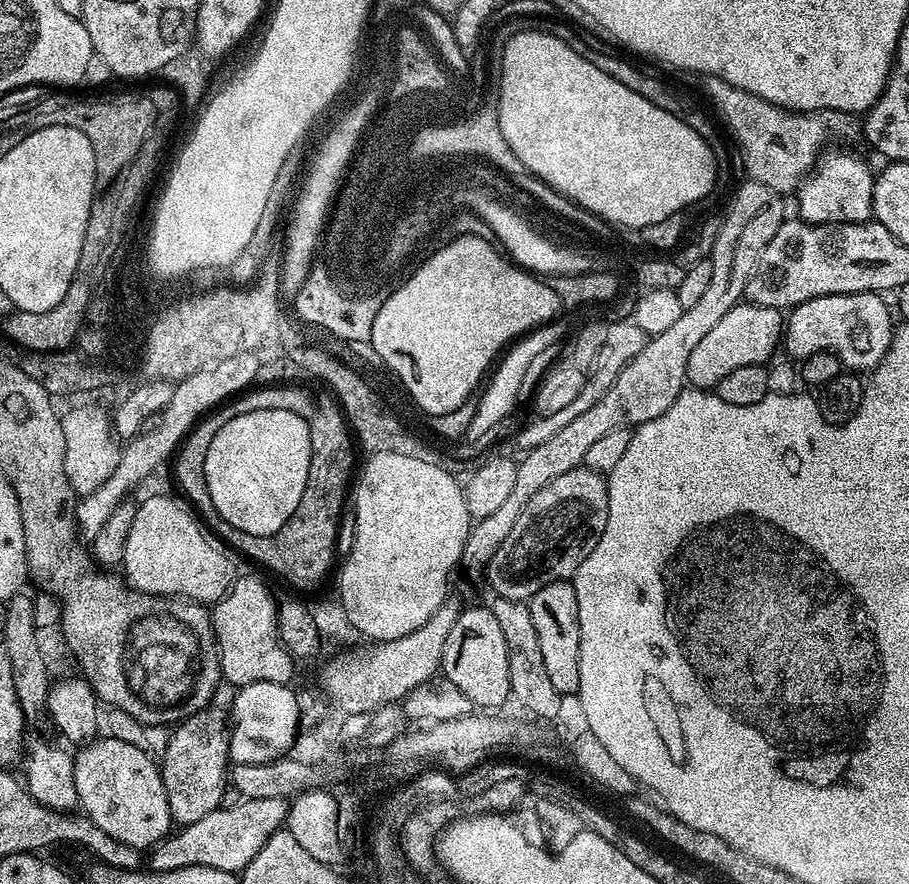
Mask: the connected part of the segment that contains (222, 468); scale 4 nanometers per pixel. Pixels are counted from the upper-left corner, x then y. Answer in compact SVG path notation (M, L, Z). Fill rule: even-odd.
M254 410L253 413L238 414L217 430L210 442L210 450L206 450L206 486L210 490L210 502L214 502L214 510L218 510L218 514L223 520L230 522L230 526L238 526L238 530L246 530L246 534L251 536L269 536L287 525L294 510L298 510L298 502L302 500L302 490L306 490L306 478L309 474L310 430L308 422L305 417L290 410Z

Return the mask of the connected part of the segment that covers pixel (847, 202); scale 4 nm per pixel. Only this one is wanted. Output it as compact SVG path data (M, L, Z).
M828 152L815 163L815 167L800 181L795 193L800 207L799 219L808 224L863 224L873 219L872 186L874 172L860 156L852 152Z

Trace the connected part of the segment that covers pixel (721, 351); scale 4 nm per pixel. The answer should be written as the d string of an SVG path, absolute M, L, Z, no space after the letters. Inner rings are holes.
M747 302L738 303L718 321L718 326L714 326L714 330L710 330L710 334L706 334L706 338L702 338L702 342L698 342L698 346L694 346L694 354L690 354L690 362L688 363L687 383L694 388L715 389L716 384L722 382L722 378L726 378L726 374L730 374L730 370L738 370L738 366L767 365L768 359L775 354L776 348L778 352L778 345L781 340L781 309L758 306Z

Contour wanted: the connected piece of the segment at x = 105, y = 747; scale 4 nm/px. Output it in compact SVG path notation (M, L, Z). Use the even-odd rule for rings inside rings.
M116 736L100 739L87 741L74 756L74 786L79 807L83 815L91 820L97 833L104 835L105 832L110 839L117 840L128 848L151 849L164 840L174 828L168 791L160 777L157 761L152 761L138 745L131 744L128 740L119 740Z

